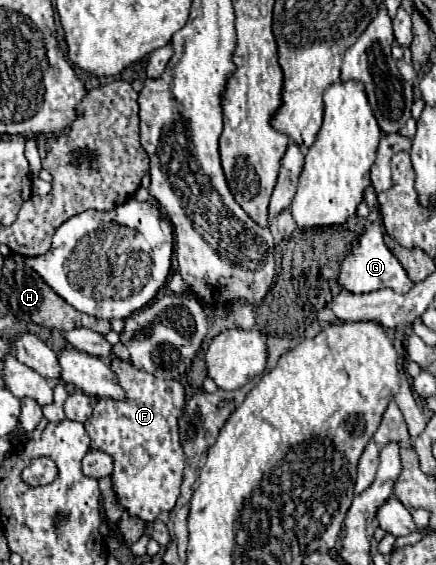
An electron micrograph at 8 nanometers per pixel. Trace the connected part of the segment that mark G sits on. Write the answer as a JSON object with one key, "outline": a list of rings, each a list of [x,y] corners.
{"outline":[[[370,220],[368,228],[364,234],[358,238],[356,248],[346,256],[342,262],[342,272],[340,272],[340,288],[350,290],[354,294],[364,294],[364,292],[374,292],[378,288],[392,288],[398,294],[406,294],[414,288],[414,282],[408,278],[406,270],[402,264],[396,260],[396,256],[386,248],[384,238],[382,238],[382,226],[378,220]]]}

